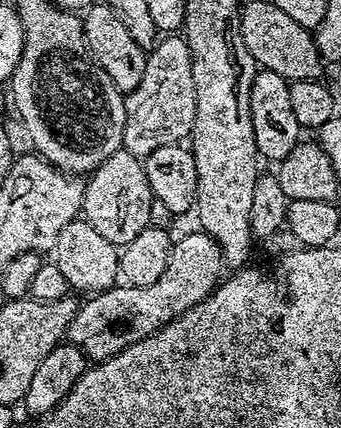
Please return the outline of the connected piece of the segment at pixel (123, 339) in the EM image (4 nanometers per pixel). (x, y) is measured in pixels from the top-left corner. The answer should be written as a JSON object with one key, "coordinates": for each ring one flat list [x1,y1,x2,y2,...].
{"coordinates":[[194,229,191,235,174,239,174,247,168,257,168,265,160,278,152,285,127,287,115,285,107,291,91,294,87,303,78,308,68,332,69,342,75,343,86,354,87,360,111,359,128,345,156,333,168,325,177,315,188,313,192,305,204,301,214,292,224,275,220,245,211,235]]}

